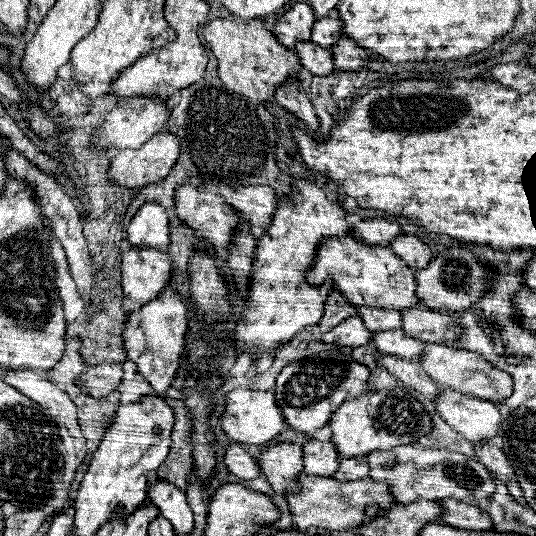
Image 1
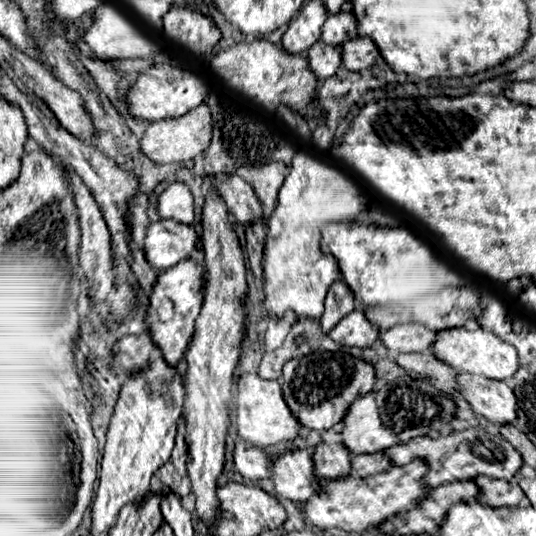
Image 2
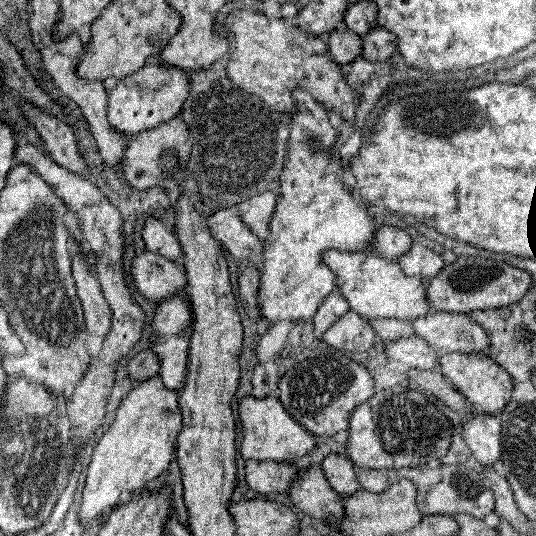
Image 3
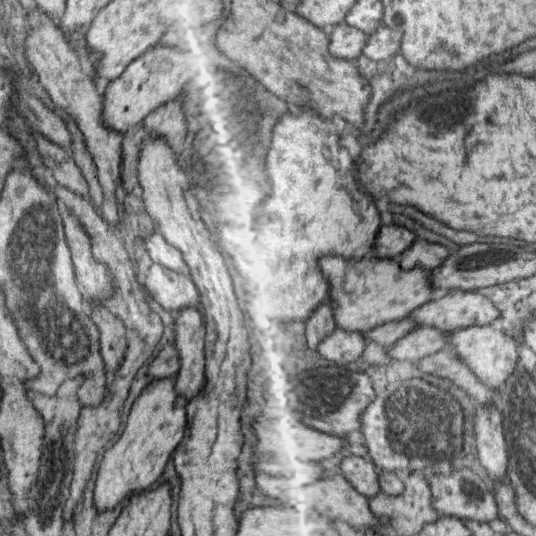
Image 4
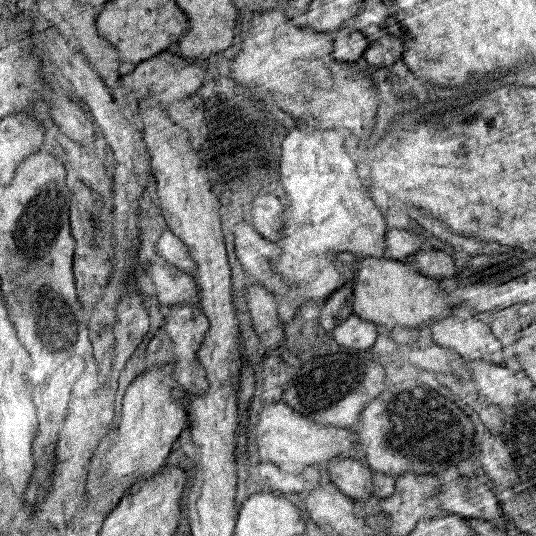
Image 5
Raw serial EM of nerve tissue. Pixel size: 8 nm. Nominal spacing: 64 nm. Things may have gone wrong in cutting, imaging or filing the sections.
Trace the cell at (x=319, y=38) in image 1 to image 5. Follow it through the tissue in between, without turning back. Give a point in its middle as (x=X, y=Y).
(x=374, y=23)

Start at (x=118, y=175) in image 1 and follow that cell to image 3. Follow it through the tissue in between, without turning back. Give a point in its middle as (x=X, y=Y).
(x=141, y=164)

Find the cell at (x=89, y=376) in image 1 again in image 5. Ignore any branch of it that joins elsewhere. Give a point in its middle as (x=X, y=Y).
(x=161, y=349)

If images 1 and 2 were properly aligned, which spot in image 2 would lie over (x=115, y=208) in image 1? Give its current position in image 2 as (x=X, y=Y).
(x=135, y=187)

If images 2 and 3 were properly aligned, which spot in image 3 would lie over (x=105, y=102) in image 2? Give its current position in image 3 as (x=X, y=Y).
(x=83, y=127)

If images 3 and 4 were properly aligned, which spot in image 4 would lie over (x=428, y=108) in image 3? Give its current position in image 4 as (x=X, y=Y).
(x=428, y=102)

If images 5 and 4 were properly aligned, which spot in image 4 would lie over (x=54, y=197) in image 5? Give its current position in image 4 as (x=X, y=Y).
(x=47, y=209)

